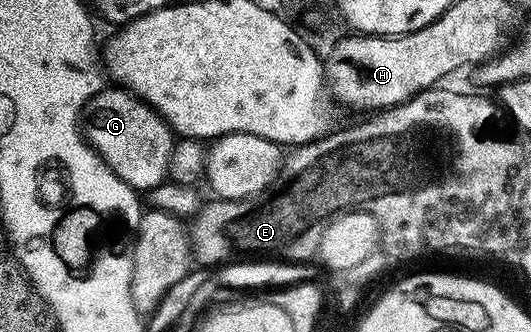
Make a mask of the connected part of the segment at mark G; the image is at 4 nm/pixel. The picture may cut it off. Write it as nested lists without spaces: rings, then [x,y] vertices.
[[[125,88],[101,90],[82,109],[82,132],[89,146],[136,192],[154,190],[170,176],[176,135],[163,118]]]

